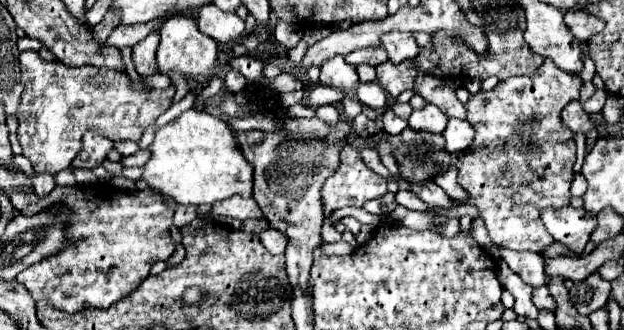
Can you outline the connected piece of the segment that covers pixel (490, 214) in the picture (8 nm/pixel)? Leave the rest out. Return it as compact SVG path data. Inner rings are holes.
M545 60L535 72L527 76L515 76L503 80L495 90L491 92L477 92L467 100L467 120L475 128L475 140L467 150L461 152L447 152L445 150L445 138L443 134L427 134L427 132L415 132L413 128L405 128L401 134L391 136L385 130L379 130L373 140L375 144L383 138L391 144L391 156L399 164L399 174L411 184L427 184L431 182L439 170L443 168L457 168L457 182L467 192L467 204L475 206L479 210L479 216L485 222L485 228L489 236L501 246L509 250L529 250L543 254L547 246L551 246L551 238L545 232L545 226L541 222L543 208L563 208L569 204L571 198L571 182L573 182L573 164L575 164L575 152L573 152L573 134L567 132L561 126L561 110L571 102L579 100L579 86L581 78L567 74L559 70L551 60ZM495 150L525 150L525 158L511 158L507 164L493 162L491 154Z

